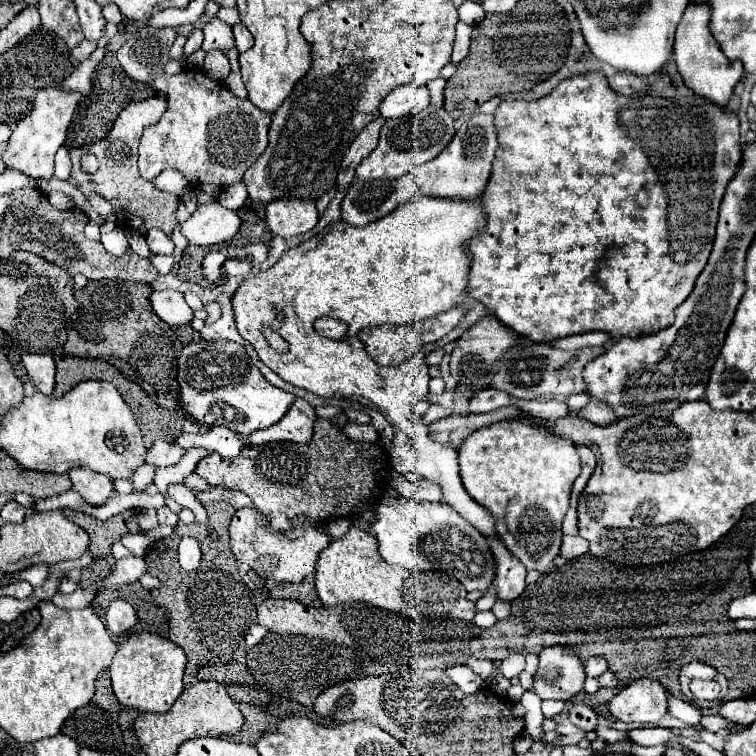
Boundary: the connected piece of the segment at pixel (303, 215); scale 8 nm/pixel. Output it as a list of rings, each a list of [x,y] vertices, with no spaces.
[[[275,200],[265,208],[265,224],[273,236],[291,238],[315,228],[319,216],[311,200]]]

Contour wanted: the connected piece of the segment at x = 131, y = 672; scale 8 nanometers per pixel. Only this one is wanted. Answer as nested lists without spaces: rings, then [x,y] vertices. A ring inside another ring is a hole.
[[[143,632],[121,642],[109,666],[109,676],[113,692],[123,706],[135,708],[139,712],[167,712],[183,692],[183,670],[185,652],[179,646],[157,634]]]

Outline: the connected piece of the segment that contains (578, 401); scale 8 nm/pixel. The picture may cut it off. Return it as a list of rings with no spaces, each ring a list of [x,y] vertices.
[[[581,392],[581,394],[575,394],[575,396],[571,396],[571,400],[567,400],[567,406],[569,406],[569,416],[575,416],[585,404],[589,402],[589,396],[585,394],[585,392]]]

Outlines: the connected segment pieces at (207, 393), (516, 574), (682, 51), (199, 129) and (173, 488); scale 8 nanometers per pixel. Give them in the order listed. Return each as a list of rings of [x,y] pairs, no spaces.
[[[225,340],[193,342],[193,344],[185,346],[177,360],[177,380],[179,380],[179,388],[181,388],[181,406],[193,420],[197,420],[201,424],[209,424],[209,426],[227,426],[233,432],[243,434],[243,436],[251,434],[253,430],[261,430],[261,428],[269,428],[269,426],[277,424],[287,414],[291,404],[295,402],[293,394],[271,386],[261,376],[261,372],[251,364],[243,346],[239,346],[235,342],[225,342]]]
[[[489,540],[489,544],[491,544],[491,550],[493,550],[493,556],[495,556],[495,562],[497,562],[495,588],[491,588],[491,596],[481,596],[475,602],[477,612],[491,610],[491,606],[497,598],[511,602],[525,588],[525,568],[523,568],[523,564],[519,564],[519,560],[515,560],[515,556],[511,556],[507,552],[507,548],[503,544],[499,544],[499,540]]]
[[[689,4],[687,6],[687,12],[685,12],[683,20],[679,22],[677,34],[675,34],[675,46],[673,46],[675,62],[677,62],[679,74],[689,90],[693,90],[697,96],[717,104],[719,108],[725,108],[733,96],[733,88],[743,78],[745,70],[743,70],[743,62],[727,60],[721,54],[719,46],[715,44],[715,38],[709,32],[707,20],[709,20],[707,6],[703,6],[703,4]]]
[[[199,68],[183,70],[177,76],[163,74],[153,82],[155,92],[163,94],[167,100],[167,110],[161,116],[161,120],[153,126],[147,126],[143,130],[141,142],[139,142],[139,172],[143,178],[153,180],[159,172],[165,168],[179,170],[187,182],[197,188],[197,186],[207,186],[213,184],[219,190],[225,190],[233,184],[239,184],[245,170],[261,156],[263,148],[267,146],[267,130],[271,124],[269,114],[259,112],[247,98],[241,100],[231,94],[223,82],[207,80],[207,76]]]
[[[171,484],[169,490],[167,490],[167,496],[173,498],[177,504],[181,504],[183,508],[191,508],[197,522],[207,522],[207,514],[205,514],[205,508],[197,502],[193,490],[189,490],[185,484]]]

